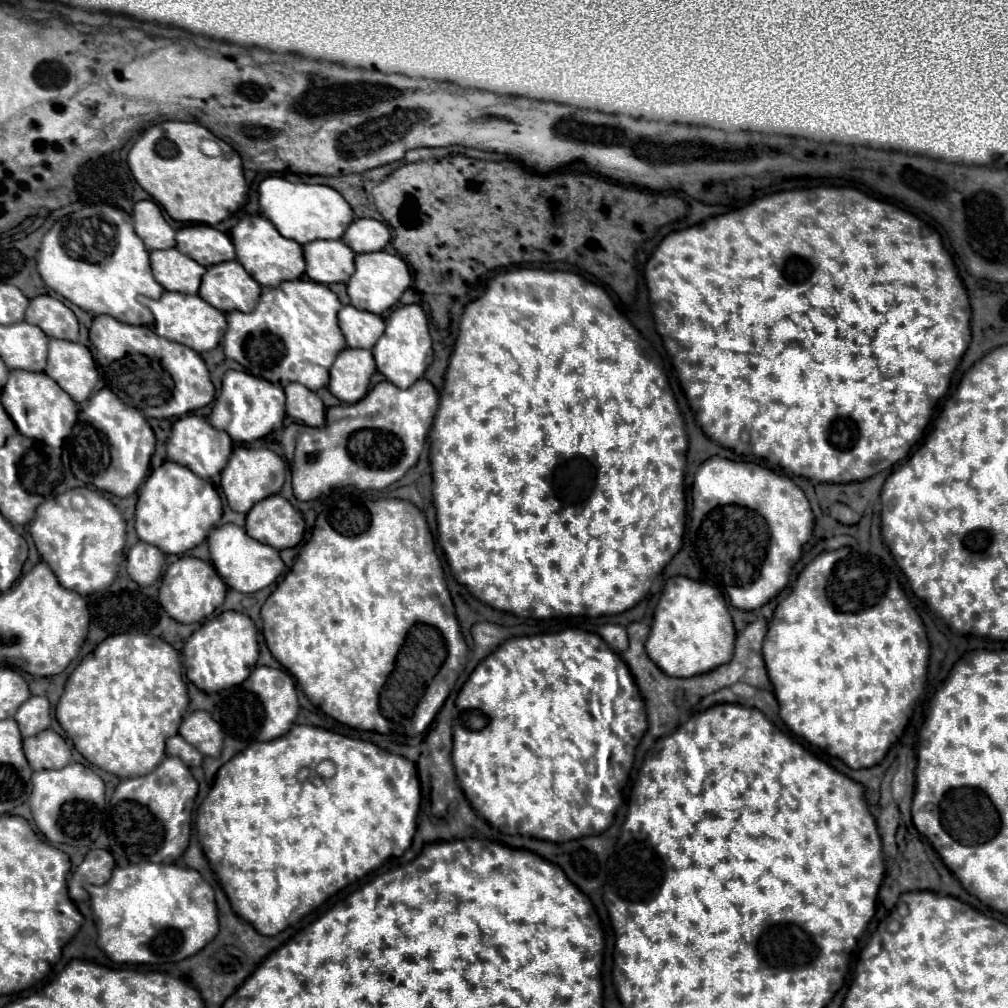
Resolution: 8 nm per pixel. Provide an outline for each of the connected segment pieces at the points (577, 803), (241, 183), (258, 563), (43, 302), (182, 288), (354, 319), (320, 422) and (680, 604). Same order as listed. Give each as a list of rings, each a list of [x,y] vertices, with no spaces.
[[[566,629],[556,633],[520,636],[520,638],[510,638],[504,644],[500,644],[488,658],[484,658],[474,668],[470,678],[460,688],[460,692],[456,696],[452,762],[454,762],[456,778],[458,778],[458,782],[464,790],[464,796],[470,802],[470,806],[476,810],[478,816],[488,820],[502,834],[510,834],[510,836],[522,834],[522,836],[532,836],[532,838],[548,840],[548,842],[568,842],[568,840],[576,840],[576,838],[582,838],[582,836],[596,835],[596,832],[600,834],[612,824],[617,808],[623,803],[622,788],[628,780],[633,765],[634,748],[638,746],[642,734],[646,732],[646,728],[648,728],[648,720],[646,720],[646,712],[644,712],[644,702],[642,702],[642,696],[640,696],[628,666],[598,636],[588,634],[586,630],[580,629]]]
[[[162,122],[148,128],[140,140],[132,146],[128,154],[128,166],[138,180],[138,184],[164,206],[168,216],[178,222],[202,222],[218,224],[234,214],[246,202],[246,178],[242,172],[242,160],[238,152],[220,138],[216,138],[208,128],[196,122]]]
[[[224,524],[224,526],[212,528],[212,532],[208,536],[208,546],[210,546],[212,564],[214,564],[216,572],[222,576],[224,584],[242,594],[252,594],[252,592],[258,592],[258,590],[270,586],[272,582],[276,582],[276,578],[284,570],[284,562],[280,560],[278,550],[270,548],[268,544],[256,542],[254,538],[250,538],[244,532],[244,528],[238,528],[234,524]]]
[[[36,296],[26,310],[26,322],[42,328],[50,338],[78,342],[78,320],[74,312],[52,296]]]
[[[176,248],[152,250],[150,264],[158,284],[162,284],[166,290],[182,294],[196,294],[200,288],[200,278],[206,272],[204,266],[178,252]]]
[[[350,304],[338,312],[338,326],[348,348],[372,348],[384,332],[382,316],[358,310]]]
[[[298,382],[286,384],[284,392],[286,392],[286,414],[288,416],[292,416],[294,420],[306,426],[314,426],[314,428],[324,426],[326,408],[316,392],[308,390],[306,386]]]
[[[676,576],[668,580],[656,606],[650,636],[646,640],[646,652],[664,674],[674,678],[692,678],[730,662],[734,654],[734,638],[736,630],[722,592],[692,578]]]

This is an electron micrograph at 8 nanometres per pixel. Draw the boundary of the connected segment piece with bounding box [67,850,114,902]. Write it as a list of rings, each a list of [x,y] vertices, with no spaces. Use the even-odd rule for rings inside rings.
[[[90,850],[84,858],[84,862],[78,866],[67,882],[69,897],[74,902],[86,901],[89,899],[84,889],[88,884],[106,884],[114,870],[114,858],[106,850]]]

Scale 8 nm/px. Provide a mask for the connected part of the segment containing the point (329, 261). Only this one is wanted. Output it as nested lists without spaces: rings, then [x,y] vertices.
[[[314,240],[304,246],[306,276],[318,284],[348,282],[354,274],[354,252],[342,240]]]

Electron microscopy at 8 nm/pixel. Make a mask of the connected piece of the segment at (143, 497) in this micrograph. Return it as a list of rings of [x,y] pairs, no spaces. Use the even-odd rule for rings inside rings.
[[[168,460],[160,468],[153,469],[138,490],[134,528],[142,542],[154,544],[166,555],[180,555],[200,546],[220,516],[222,500],[214,484],[202,480],[186,466]]]

